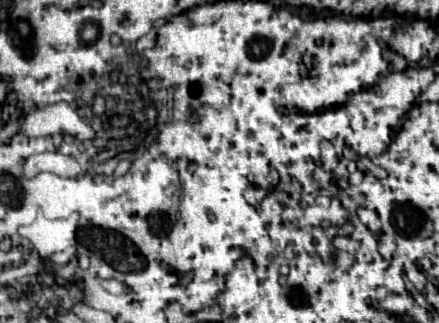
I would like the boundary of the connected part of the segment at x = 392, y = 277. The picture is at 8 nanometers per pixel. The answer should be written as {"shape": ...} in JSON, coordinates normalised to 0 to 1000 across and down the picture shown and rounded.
{"shape":[[[909,796],[882,808],[882,907],[900,913],[900,901],[927,901],[923,827]]]}

